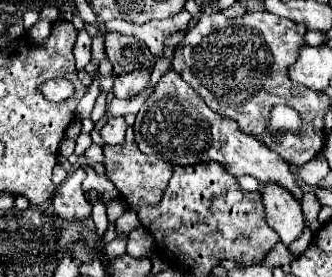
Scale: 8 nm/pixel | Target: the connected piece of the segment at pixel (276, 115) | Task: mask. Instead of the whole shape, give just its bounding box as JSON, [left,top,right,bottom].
[269,105,301,131]

